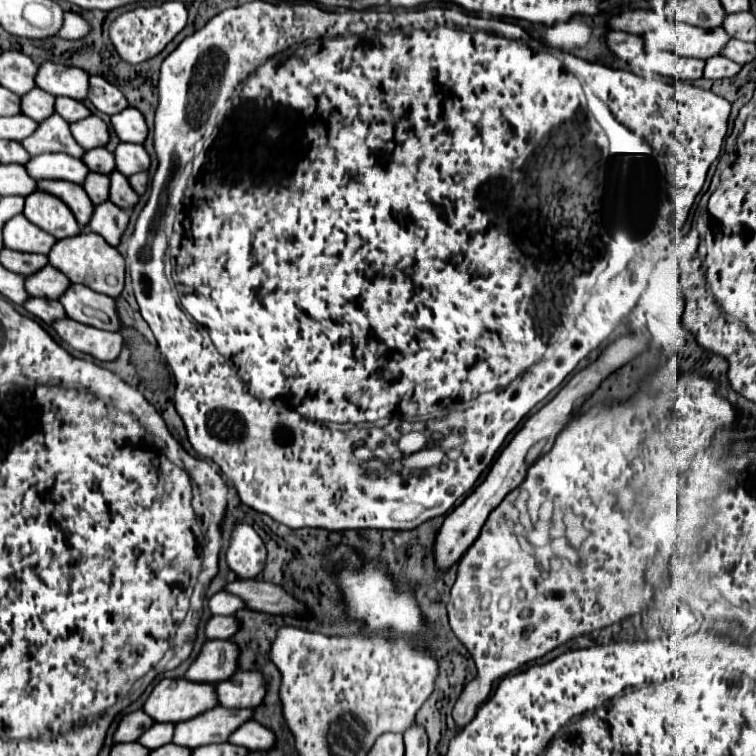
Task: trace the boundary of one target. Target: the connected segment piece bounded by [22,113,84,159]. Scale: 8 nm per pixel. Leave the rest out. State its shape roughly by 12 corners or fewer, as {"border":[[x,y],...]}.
{"border":[[52,113],[22,141],[30,155],[82,157],[68,123]]}

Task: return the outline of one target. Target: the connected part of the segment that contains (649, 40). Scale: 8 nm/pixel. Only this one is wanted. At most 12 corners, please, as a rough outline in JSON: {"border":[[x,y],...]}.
{"border":[[672,19],[642,35],[644,47],[682,57],[720,55],[722,27],[700,29]]}

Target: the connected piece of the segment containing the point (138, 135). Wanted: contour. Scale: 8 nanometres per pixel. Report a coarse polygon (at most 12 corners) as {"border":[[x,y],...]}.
{"border":[[134,107],[112,115],[118,139],[144,143],[148,135],[142,113]]}

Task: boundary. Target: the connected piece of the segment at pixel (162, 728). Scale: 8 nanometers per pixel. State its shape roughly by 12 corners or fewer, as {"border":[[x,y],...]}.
{"border":[[154,723],[138,743],[152,751],[172,741],[172,723]]}

